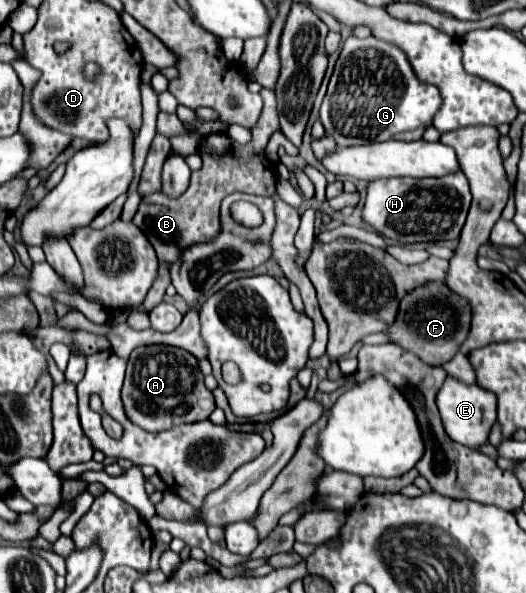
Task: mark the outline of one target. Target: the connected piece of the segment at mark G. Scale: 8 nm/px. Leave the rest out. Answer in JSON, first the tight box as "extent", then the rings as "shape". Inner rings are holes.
{"extent":[321,36,439,146],"shape":[[[349,36],[341,48],[339,60],[335,64],[335,72],[329,80],[327,94],[321,104],[321,122],[325,126],[325,132],[335,138],[339,146],[359,146],[359,144],[373,144],[373,142],[385,142],[385,140],[419,140],[427,126],[431,126],[431,120],[439,108],[439,90],[431,84],[421,82],[407,56],[399,52],[399,48],[381,42],[373,36],[359,40],[355,36]]]}

